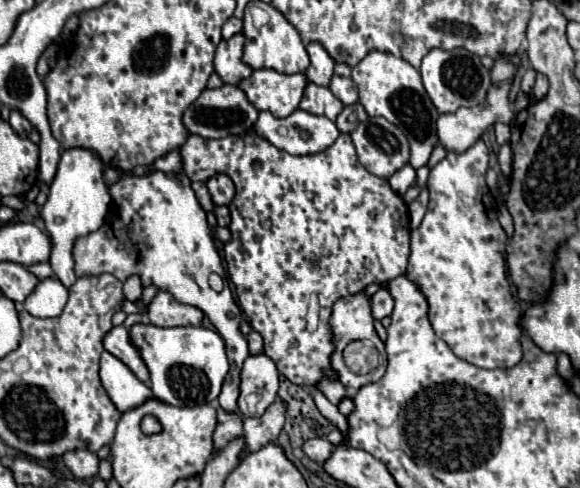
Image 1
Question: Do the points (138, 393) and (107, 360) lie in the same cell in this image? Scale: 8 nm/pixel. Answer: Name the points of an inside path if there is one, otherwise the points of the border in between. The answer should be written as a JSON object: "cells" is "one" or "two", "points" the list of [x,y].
{"cells":"one","points":[[122,376]]}

